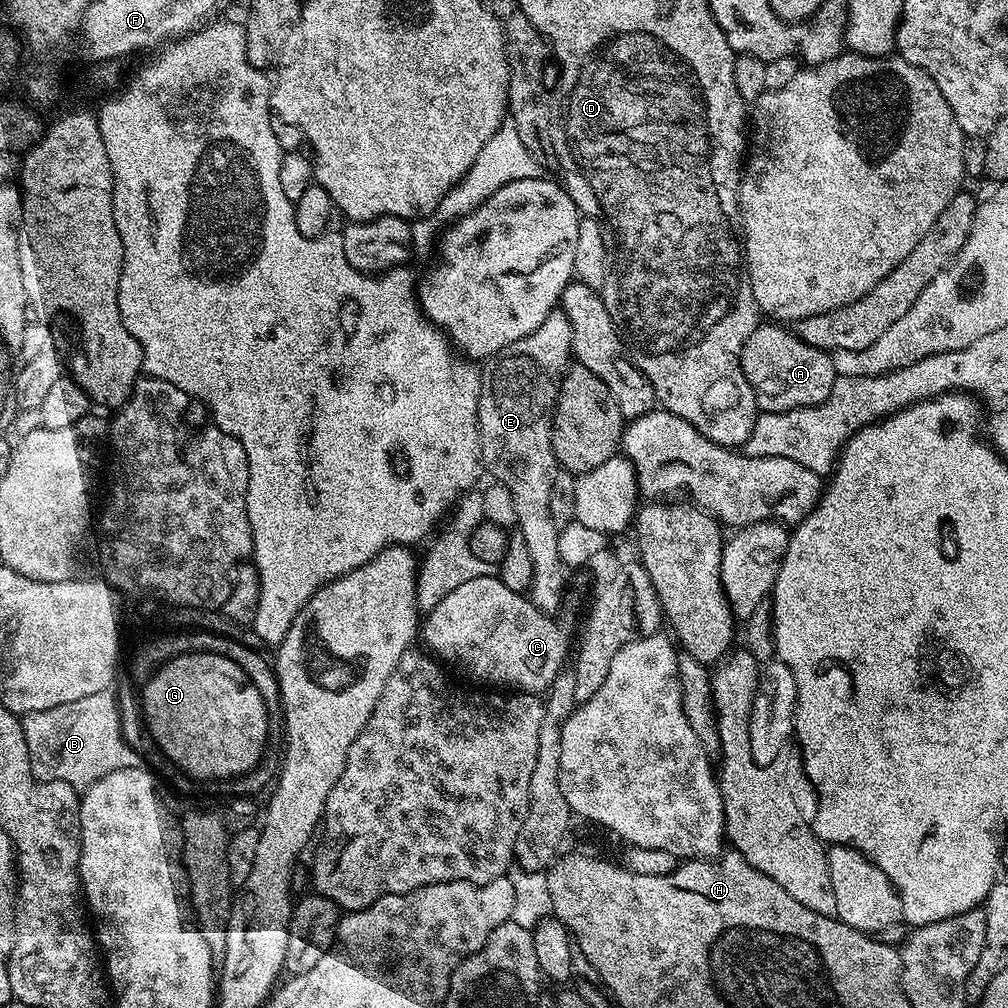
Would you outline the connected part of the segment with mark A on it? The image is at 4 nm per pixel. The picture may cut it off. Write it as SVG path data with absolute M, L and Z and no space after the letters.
M764 322L753 330L740 351L740 365L760 412L785 412L820 404L830 398L837 374L829 353L806 346L795 331L776 322Z

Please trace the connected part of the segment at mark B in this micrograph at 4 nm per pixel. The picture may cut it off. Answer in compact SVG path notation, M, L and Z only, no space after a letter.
M111 691L90 694L86 698L78 698L78 702L66 702L50 710L29 712L23 717L22 723L30 754L30 766L37 781L66 784L70 788L83 790L98 782L98 778L106 778L106 774L114 774L114 770L141 767L139 754L129 746L126 738L122 738L118 702Z

